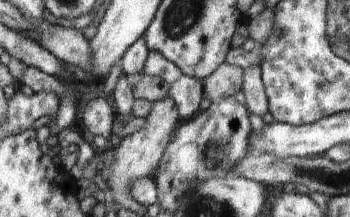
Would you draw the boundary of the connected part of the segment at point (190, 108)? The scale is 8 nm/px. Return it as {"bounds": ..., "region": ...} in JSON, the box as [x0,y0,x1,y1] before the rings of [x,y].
{"bounds":[168,74,204,122],"region":[[[182,74],[168,89],[168,95],[175,102],[181,122],[191,119],[199,112],[204,98],[204,83],[202,80]]]}

